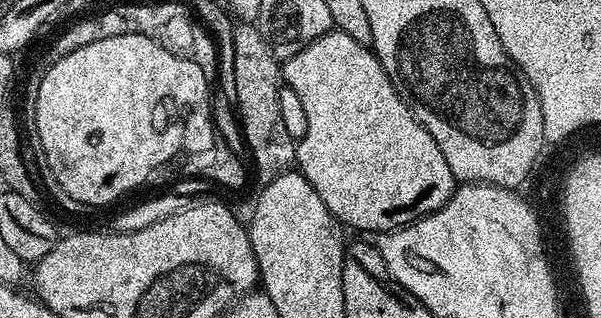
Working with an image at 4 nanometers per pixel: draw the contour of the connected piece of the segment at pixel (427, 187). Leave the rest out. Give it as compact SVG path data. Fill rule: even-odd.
M331 29L323 37L311 41L311 45L307 45L299 53L284 60L280 64L280 69L284 86L288 90L290 87L297 94L297 99L301 102L301 111L305 114L305 136L302 139L300 136L297 143L296 166L315 189L315 193L319 193L319 197L323 197L323 205L327 205L327 209L337 218L338 223L346 228L358 227L361 231L373 231L372 233L394 231L396 227L405 227L408 223L422 219L424 215L435 213L453 196L455 180L451 173L451 165L447 165L439 145L435 145L435 137L431 137L431 133L427 133L427 129L415 118L411 108L402 101L401 94L393 87L383 65L370 48L359 45L359 41L351 41L351 37L347 37L347 33Z

